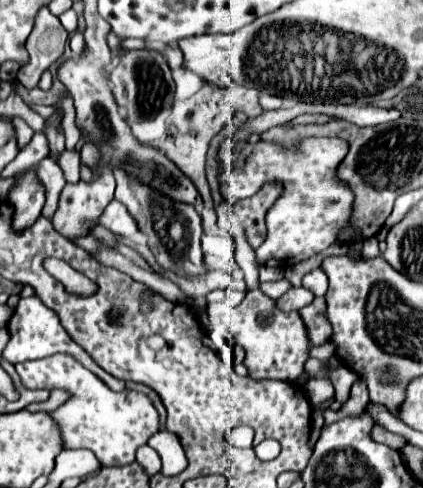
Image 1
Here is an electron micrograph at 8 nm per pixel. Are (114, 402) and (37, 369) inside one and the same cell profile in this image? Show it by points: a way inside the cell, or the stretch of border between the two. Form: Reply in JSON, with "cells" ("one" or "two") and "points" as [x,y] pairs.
{"cells":"one","points":[[87,378],[73,375]]}

